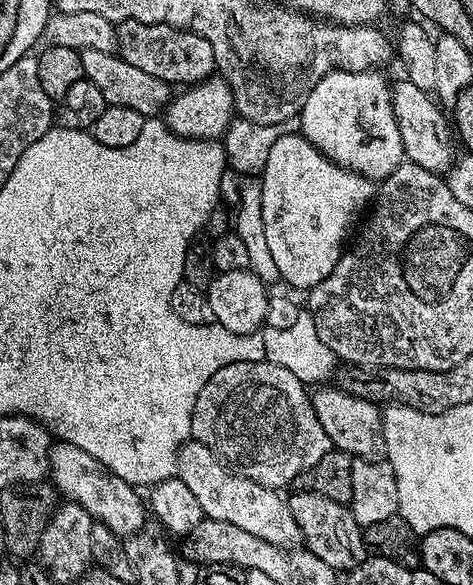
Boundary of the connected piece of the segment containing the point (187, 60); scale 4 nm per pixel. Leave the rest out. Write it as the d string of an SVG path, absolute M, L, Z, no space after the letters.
M121 20L116 24L116 52L130 66L138 66L146 74L163 80L169 86L191 86L207 80L216 72L214 50L206 38L182 28L165 24L143 24L137 20Z

